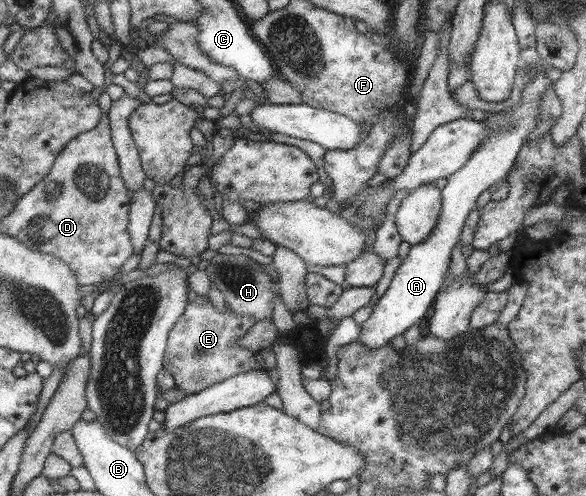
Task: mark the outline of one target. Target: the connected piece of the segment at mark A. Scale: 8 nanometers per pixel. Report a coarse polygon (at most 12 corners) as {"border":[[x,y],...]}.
{"border":[[543,61],[522,104],[486,112],[489,137],[441,189],[357,342],[386,347],[420,323],[444,285],[476,199],[513,169],[554,83]]}

